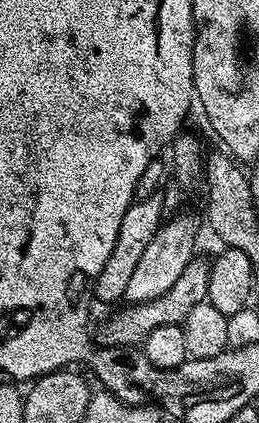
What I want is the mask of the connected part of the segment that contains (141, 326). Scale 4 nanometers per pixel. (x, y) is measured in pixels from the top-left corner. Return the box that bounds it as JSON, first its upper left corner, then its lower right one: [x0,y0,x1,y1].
[94,256,210,348]

